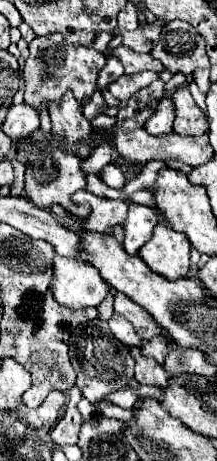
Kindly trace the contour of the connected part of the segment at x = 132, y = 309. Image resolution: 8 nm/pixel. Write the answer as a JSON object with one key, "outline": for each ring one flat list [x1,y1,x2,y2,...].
{"outline":[[111,287,111,293,113,293,113,297,115,297,115,313,127,317,133,325,137,325,139,331,143,331,143,339,151,339,151,337,157,335,157,333,167,335,163,329,157,327,157,323,153,323,153,319,151,319,137,303,133,303,131,299,127,299,121,291,115,291,115,289]]}

